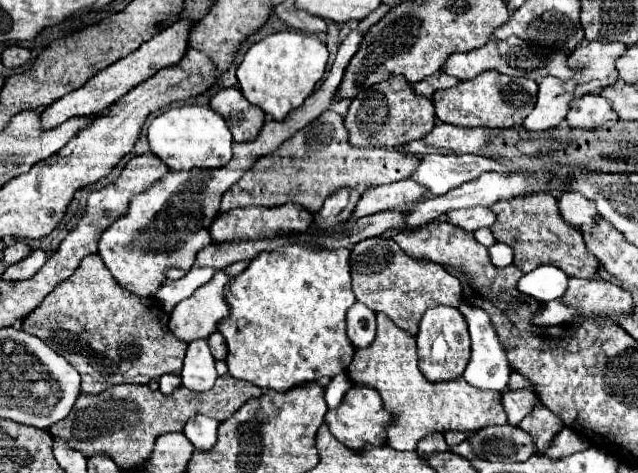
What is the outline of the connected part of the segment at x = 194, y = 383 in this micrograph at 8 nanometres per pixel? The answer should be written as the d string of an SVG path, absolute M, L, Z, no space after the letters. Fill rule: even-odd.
M193 341L187 347L187 355L181 371L183 385L193 391L207 391L213 387L217 377L219 375L215 371L215 359L209 351L207 341Z

